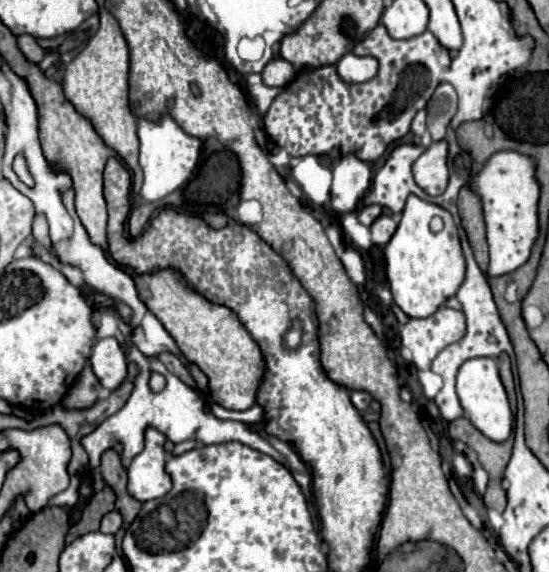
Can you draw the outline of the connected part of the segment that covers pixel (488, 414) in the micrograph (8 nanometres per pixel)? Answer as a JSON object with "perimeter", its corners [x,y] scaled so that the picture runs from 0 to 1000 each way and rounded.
{"perimeter":[[[856,626],[849,629],[831,661],[831,689],[845,713],[849,731],[893,769],[918,773],[933,759],[933,720],[925,710],[925,696],[918,675],[907,657],[903,626]]]}

